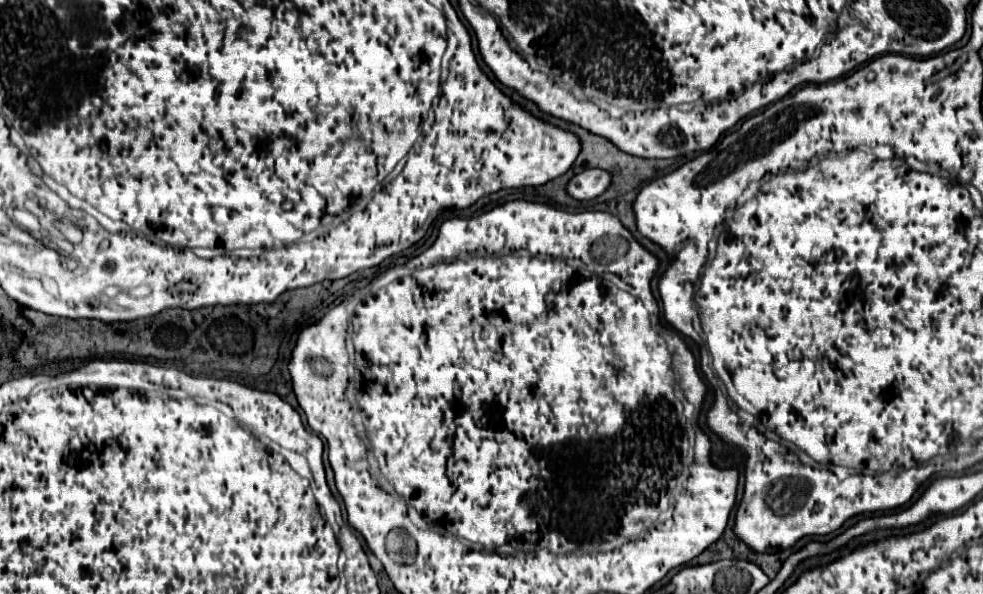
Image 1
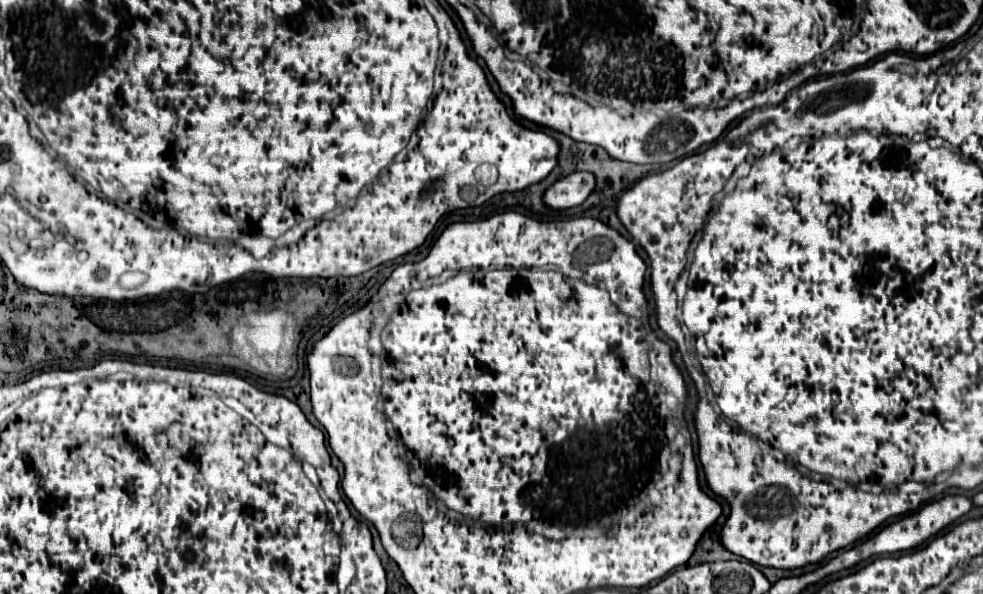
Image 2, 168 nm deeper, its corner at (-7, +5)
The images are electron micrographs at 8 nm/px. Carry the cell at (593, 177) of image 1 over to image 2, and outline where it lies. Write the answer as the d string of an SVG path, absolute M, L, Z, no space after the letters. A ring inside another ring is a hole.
M570 173L568 177L558 179L554 185L550 185L542 197L544 205L548 209L570 209L580 205L592 191L594 191L596 179L590 173Z

